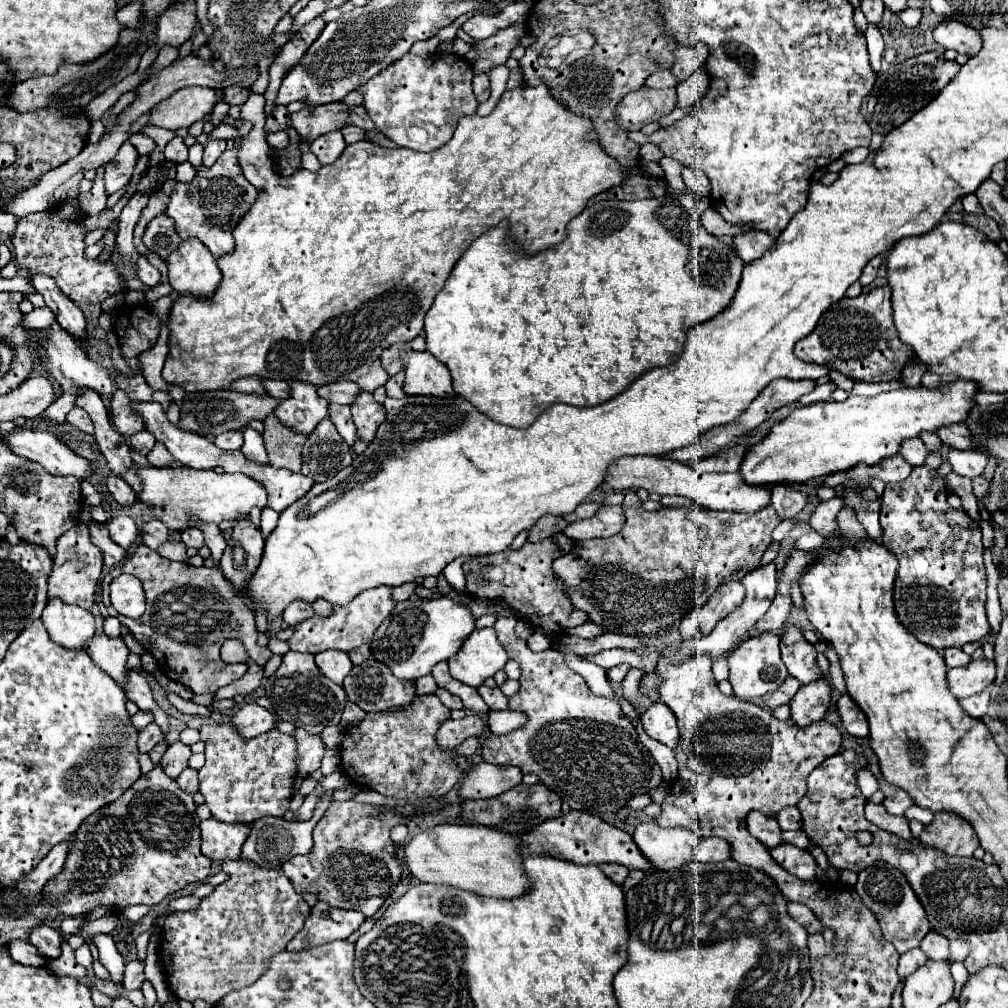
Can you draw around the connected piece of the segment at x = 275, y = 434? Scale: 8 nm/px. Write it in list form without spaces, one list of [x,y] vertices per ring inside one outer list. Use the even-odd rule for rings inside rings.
[[[270,414],[264,420],[264,442],[270,458],[270,466],[288,468],[292,472],[300,472],[300,452],[306,442],[306,436],[298,436],[290,428],[278,424],[278,418]]]

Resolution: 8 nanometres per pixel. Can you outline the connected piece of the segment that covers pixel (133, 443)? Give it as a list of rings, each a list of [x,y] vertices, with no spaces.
[[[138,432],[138,434],[134,434],[134,436],[130,436],[130,448],[132,450],[136,450],[136,452],[140,452],[140,454],[148,454],[152,448],[154,448],[154,444],[156,444],[156,440],[154,440],[154,436],[150,436],[150,432]]]

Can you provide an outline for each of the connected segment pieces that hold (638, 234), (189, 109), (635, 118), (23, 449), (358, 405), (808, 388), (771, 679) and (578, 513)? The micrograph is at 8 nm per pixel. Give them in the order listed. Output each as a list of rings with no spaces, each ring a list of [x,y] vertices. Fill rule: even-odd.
[[[668,192],[654,200],[636,200],[636,202],[620,202],[620,200],[596,202],[596,206],[586,208],[576,220],[568,224],[568,236],[560,244],[544,252],[538,252],[536,256],[524,256],[516,248],[516,244],[508,238],[508,224],[498,224],[496,228],[482,234],[464,252],[464,256],[454,264],[452,274],[448,276],[444,288],[438,292],[432,308],[428,310],[426,328],[424,328],[428,352],[438,362],[448,366],[454,378],[454,392],[458,396],[470,400],[470,404],[474,404],[474,408],[478,408],[482,414],[506,426],[528,428],[536,420],[536,416],[540,416],[544,410],[548,410],[556,402],[564,402],[572,406],[598,406],[602,402],[612,400],[614,396],[624,392],[644,372],[676,362],[678,354],[682,354],[684,350],[684,342],[690,328],[698,326],[700,322],[704,324],[712,320],[714,316],[722,314],[730,306],[730,300],[734,298],[734,292],[738,290],[744,262],[732,250],[728,242],[722,242],[716,236],[710,236],[700,224],[700,214],[708,206],[710,206],[708,198],[704,196],[694,198],[688,192]]]
[[[200,86],[182,88],[150,110],[148,124],[166,130],[190,128],[194,122],[202,120],[220,100],[222,100],[220,90]]]
[[[640,88],[624,96],[624,100],[614,110],[614,120],[622,130],[640,130],[648,122],[656,122],[658,118],[670,114],[676,108],[676,88],[654,90]]]
[[[18,428],[12,434],[6,434],[2,440],[12,448],[12,452],[42,464],[50,474],[66,474],[82,482],[94,472],[88,460],[76,456],[52,432]]]
[[[362,392],[350,408],[352,408],[352,418],[354,418],[354,424],[358,430],[358,438],[352,446],[352,450],[358,456],[374,440],[378,426],[382,424],[382,420],[386,420],[386,410],[382,404],[378,404],[372,398],[370,392]]]
[[[774,380],[774,384],[768,384],[764,392],[754,398],[754,404],[742,412],[738,422],[744,422],[746,432],[750,432],[766,422],[782,406],[796,402],[800,396],[812,392],[814,386],[814,380]]]
[[[772,632],[746,638],[742,640],[730,654],[728,654],[728,664],[730,664],[730,684],[734,688],[734,696],[740,700],[754,700],[760,698],[768,692],[774,692],[778,686],[784,684],[788,672],[784,668],[784,662],[780,658],[780,648],[778,648],[780,638]]]
[[[586,500],[586,502],[578,504],[578,508],[576,508],[572,514],[564,514],[564,520],[574,522],[574,520],[580,520],[580,518],[590,518],[590,516],[594,516],[594,512],[598,512],[600,506],[602,506],[602,504],[596,504],[596,502]]]

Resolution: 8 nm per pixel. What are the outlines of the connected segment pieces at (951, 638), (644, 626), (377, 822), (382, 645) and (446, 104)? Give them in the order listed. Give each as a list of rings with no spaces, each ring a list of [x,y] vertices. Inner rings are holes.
[[[930,454],[924,466],[912,470],[906,482],[886,486],[880,502],[880,526],[882,544],[898,558],[900,568],[894,580],[894,608],[902,626],[908,628],[922,644],[936,650],[962,648],[970,642],[980,642],[990,634],[990,624],[986,620],[986,570],[984,570],[984,546],[980,528],[968,518],[964,510],[954,510],[946,502],[946,482],[936,474],[942,456]]]
[[[626,492],[622,508],[626,524],[616,536],[576,542],[570,554],[554,560],[554,572],[564,580],[574,608],[584,610],[594,624],[604,626],[608,632],[626,636],[648,636],[658,632],[658,628],[678,624],[688,612],[700,608],[724,578],[732,576],[736,570],[740,570],[740,578],[758,568],[764,550],[772,544],[772,530],[780,522],[774,506],[766,506],[756,514],[702,512],[698,510],[698,504],[680,508],[664,506],[658,512],[646,512],[636,492]]]
[[[354,800],[332,802],[314,826],[314,846],[310,854],[292,856],[282,864],[282,870],[296,892],[312,892],[318,900],[328,902],[330,906],[374,916],[402,876],[402,862],[398,860],[396,846],[390,838],[390,830],[398,824],[408,824],[408,820],[394,816],[394,812],[374,816],[370,804]]]
[[[450,598],[428,602],[404,600],[394,606],[394,612],[390,612],[390,616],[374,632],[374,638],[370,640],[370,652],[372,658],[384,662],[396,678],[414,682],[416,678],[430,674],[434,664],[454,656],[474,628],[472,612]]]
[[[436,52],[420,58],[406,54],[378,76],[368,80],[358,92],[364,94],[364,108],[376,126],[398,146],[412,148],[418,152],[432,152],[444,146],[462,116],[474,114],[478,102],[470,86],[472,68],[466,58],[456,54]]]

